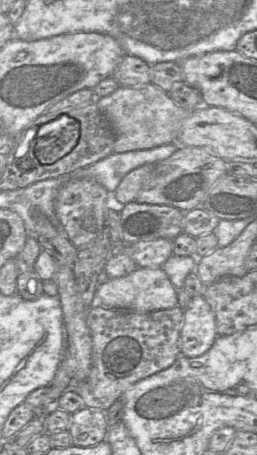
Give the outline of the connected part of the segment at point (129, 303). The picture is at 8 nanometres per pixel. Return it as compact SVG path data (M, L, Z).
M162 267L136 268L131 274L108 279L97 286L94 305L101 305L116 310L149 313L156 310L170 309L178 305L177 290Z

